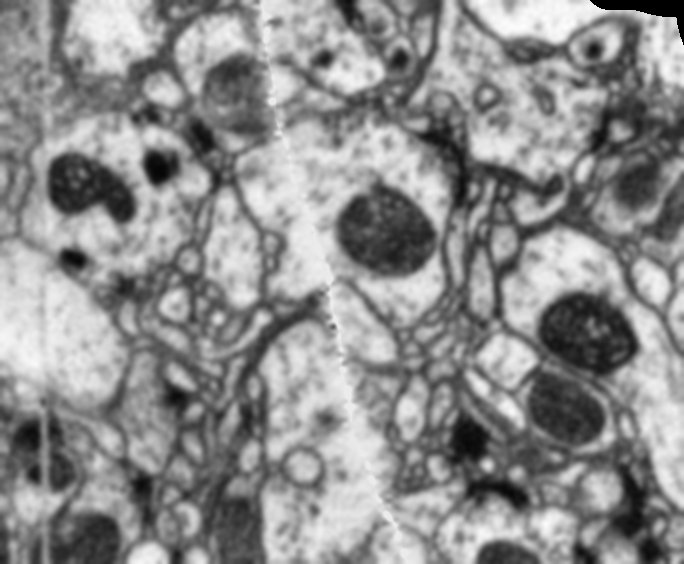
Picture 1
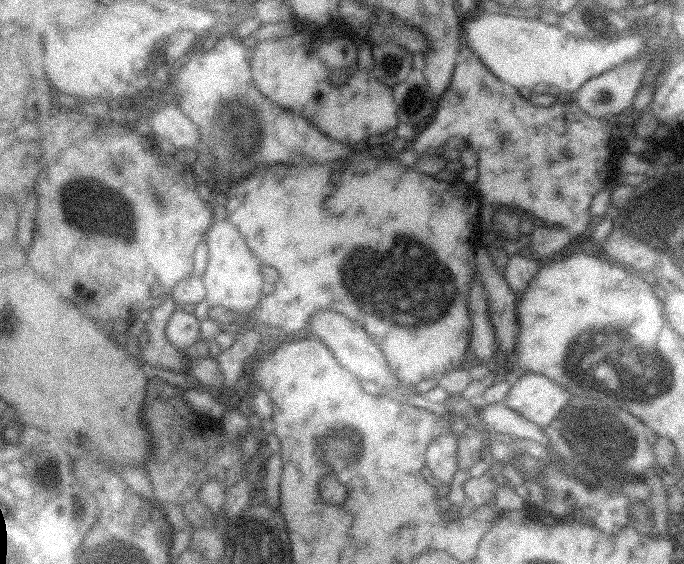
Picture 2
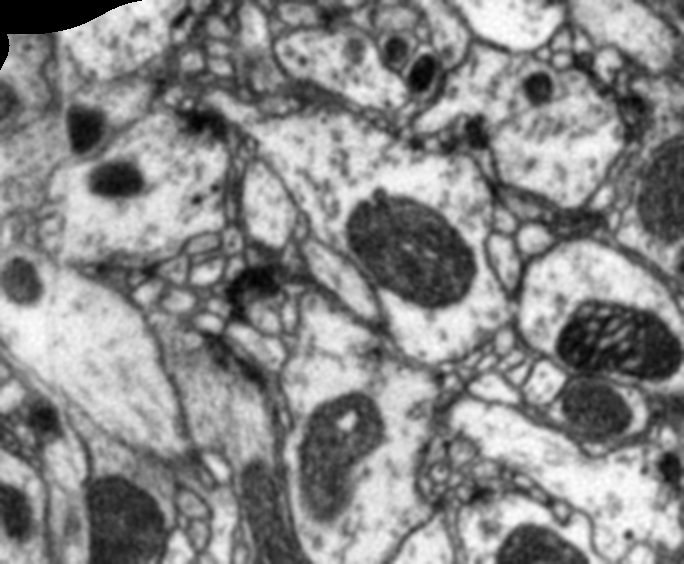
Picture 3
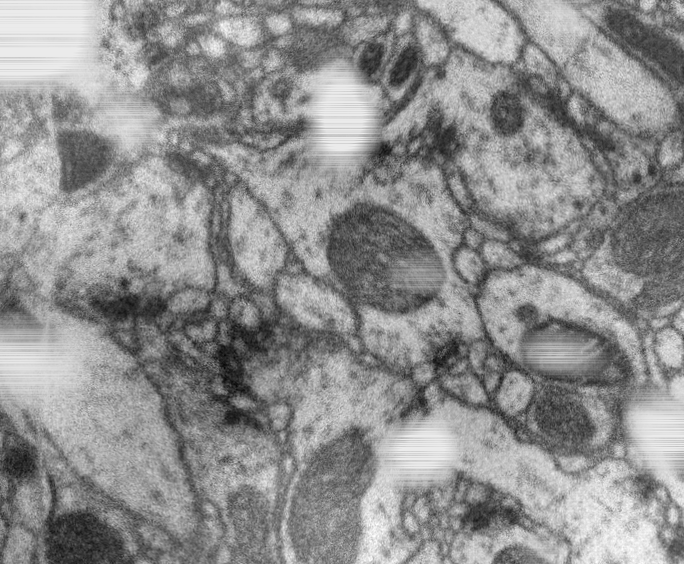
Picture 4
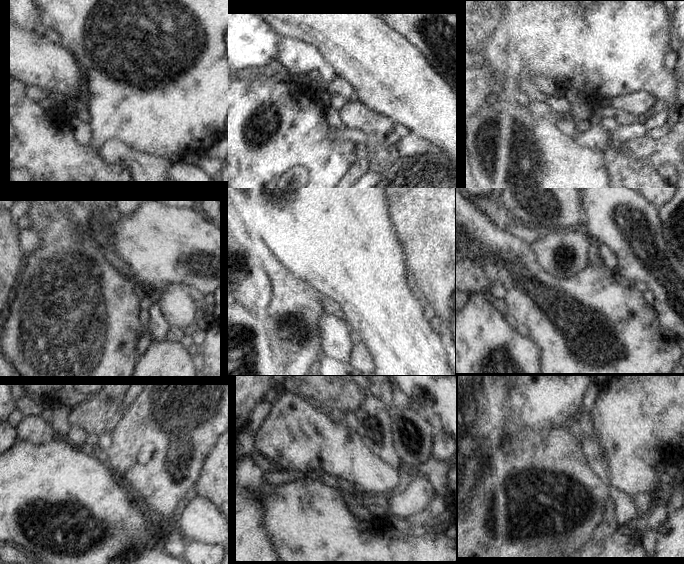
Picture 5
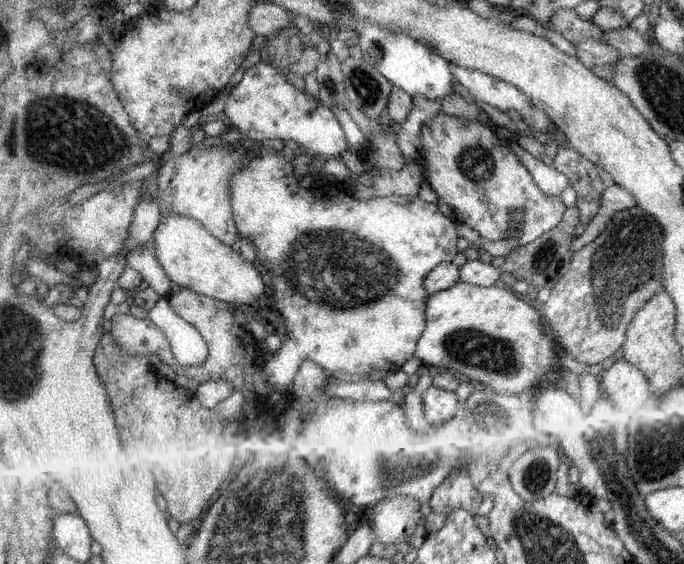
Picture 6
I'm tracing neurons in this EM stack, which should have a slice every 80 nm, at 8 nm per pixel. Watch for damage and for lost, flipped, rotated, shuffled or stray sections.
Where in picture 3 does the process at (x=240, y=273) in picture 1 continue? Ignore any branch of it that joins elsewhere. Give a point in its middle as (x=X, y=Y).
(x=268, y=210)

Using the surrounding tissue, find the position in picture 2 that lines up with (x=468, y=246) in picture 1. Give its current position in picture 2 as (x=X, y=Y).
(x=490, y=292)

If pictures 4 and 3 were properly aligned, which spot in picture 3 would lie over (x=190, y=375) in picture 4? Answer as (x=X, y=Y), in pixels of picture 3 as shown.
(x=193, y=312)

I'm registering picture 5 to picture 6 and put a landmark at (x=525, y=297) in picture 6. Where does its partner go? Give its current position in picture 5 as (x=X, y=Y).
(x=84, y=453)

